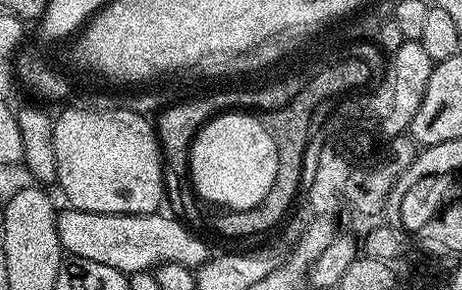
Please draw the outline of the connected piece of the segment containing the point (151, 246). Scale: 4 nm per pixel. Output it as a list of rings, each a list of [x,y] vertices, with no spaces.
[[[71,206],[65,209],[56,217],[60,247],[69,257],[78,260],[102,262],[102,266],[114,266],[114,270],[131,274],[155,270],[162,264],[181,264],[195,270],[210,255],[210,249],[186,225],[179,224],[172,216],[160,216],[159,211],[106,214],[78,210]]]

